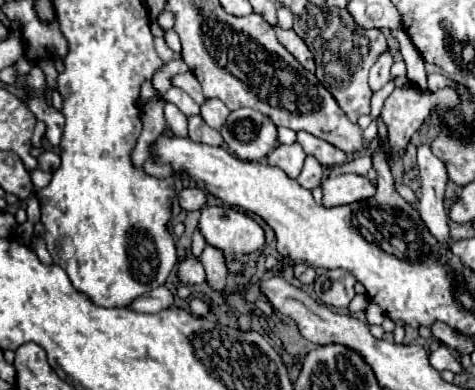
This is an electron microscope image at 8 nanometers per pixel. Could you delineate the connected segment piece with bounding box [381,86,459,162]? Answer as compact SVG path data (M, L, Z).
M405 86L405 88L395 88L389 98L385 100L385 106L381 110L381 116L389 128L389 142L391 142L391 160L399 160L405 150L407 144L411 140L411 136L415 132L419 132L421 128L425 128L425 124L429 122L429 116L435 108L445 108L445 110L459 110L459 96L453 88L443 88L439 92L433 94L423 94L417 86Z

